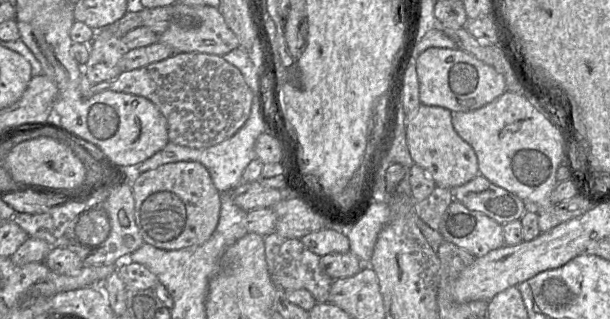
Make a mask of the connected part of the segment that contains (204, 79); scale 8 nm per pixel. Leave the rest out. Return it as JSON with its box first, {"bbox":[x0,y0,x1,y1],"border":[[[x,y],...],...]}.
{"bbox":[83,52,253,149],"border":[[[198,52],[177,53],[95,85],[90,84],[83,69],[83,97],[88,98],[104,90],[150,100],[167,121],[169,141],[194,149],[208,148],[232,137],[247,121],[253,99],[253,93],[238,68],[221,56]]]}

